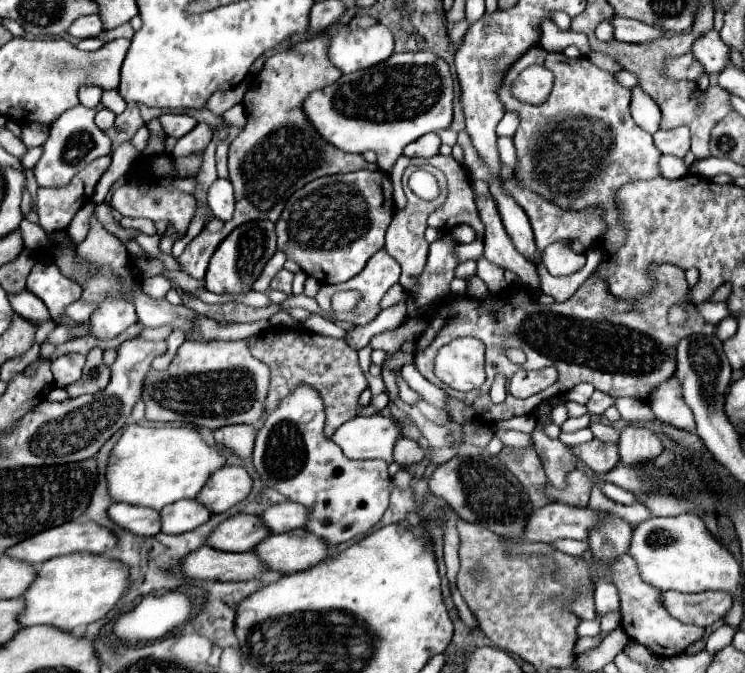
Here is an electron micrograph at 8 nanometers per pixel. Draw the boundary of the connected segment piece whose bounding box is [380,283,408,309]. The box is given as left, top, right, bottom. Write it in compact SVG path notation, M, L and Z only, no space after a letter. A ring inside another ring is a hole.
M399 284L393 285L380 301L380 307L388 308L408 298L408 292Z

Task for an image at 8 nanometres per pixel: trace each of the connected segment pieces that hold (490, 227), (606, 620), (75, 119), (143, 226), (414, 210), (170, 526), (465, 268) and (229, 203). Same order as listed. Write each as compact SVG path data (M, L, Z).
M489 193L475 195L475 205L481 221L485 223L485 259L501 269L519 273L519 281L529 293L537 291L539 289L537 265L521 257L521 253L517 253L517 249L513 247L509 235L505 233L505 227L501 225L497 205L493 205Z
M607 613L603 615L600 623L599 636L605 636L621 625L621 613Z
M77 105L73 109L67 109L57 121L53 121L51 135L49 135L47 143L43 145L43 157L39 159L39 163L33 169L39 187L65 187L79 173L81 161L85 167L93 159L111 153L109 137L93 123L93 117L97 111L99 111L99 107L89 109L89 107Z
M123 217L121 225L123 225L125 229L137 229L137 231L141 231L141 233L145 233L145 235L155 235L155 233L157 233L155 223L149 221L149 219L129 219L129 217L125 219L125 217Z
M413 165L407 167L405 173L403 173L403 189L405 189L405 195L407 195L407 207L395 211L393 221L391 221L391 225L389 225L389 229L387 229L387 241L385 241L385 249L387 249L387 253L389 253L389 255L401 265L401 269L403 269L403 273L401 273L401 281L399 281L399 283L401 283L407 291L413 291L413 289L415 289L417 273L423 271L425 261L427 261L429 243L427 243L425 237L423 237L423 233L425 233L425 229L427 229L427 217L429 217L429 213L431 213L433 209L439 209L439 207L445 203L445 197L447 197L445 175L443 175L441 171L437 171L435 167L431 167L431 165L425 165L425 167L421 167L421 169L427 169L429 173L433 173L433 175L437 177L439 187L441 187L441 195L439 195L435 201L431 201L431 203L419 199L419 197L409 189L409 185L407 185L407 179L409 179L409 175L415 171L415 167L413 167Z
M195 499L189 501L177 501L173 505L167 505L161 509L161 521L163 521L163 533L185 533L193 531L197 525L203 525L211 517L211 509L205 509Z
M473 260L460 263L455 269L455 277L466 279L467 276L475 275L477 270L477 263Z
M217 179L207 193L207 201L209 201L209 207L217 219L229 221L233 217L233 203L235 203L231 181Z

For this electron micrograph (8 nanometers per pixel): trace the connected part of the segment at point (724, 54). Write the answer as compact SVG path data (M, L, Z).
M709 31L703 37L699 37L693 43L693 51L691 51L697 61L703 63L707 73L721 73L721 69L725 69L725 65L729 65L729 47L721 41L717 31Z

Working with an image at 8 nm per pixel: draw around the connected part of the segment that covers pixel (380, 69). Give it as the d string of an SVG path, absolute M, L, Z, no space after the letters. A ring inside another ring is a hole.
M415 51L415 53L393 53L387 61L355 71L349 75L343 75L337 83L313 91L305 103L303 109L313 123L313 127L321 133L323 139L339 147L347 153L365 153L375 151L379 169L389 173L397 157L403 153L403 147L413 143L415 139L423 137L425 133L437 133L441 129L447 129L453 121L453 99L455 99L455 87L453 87L453 75L449 71L449 65L445 59L437 57L431 51Z

